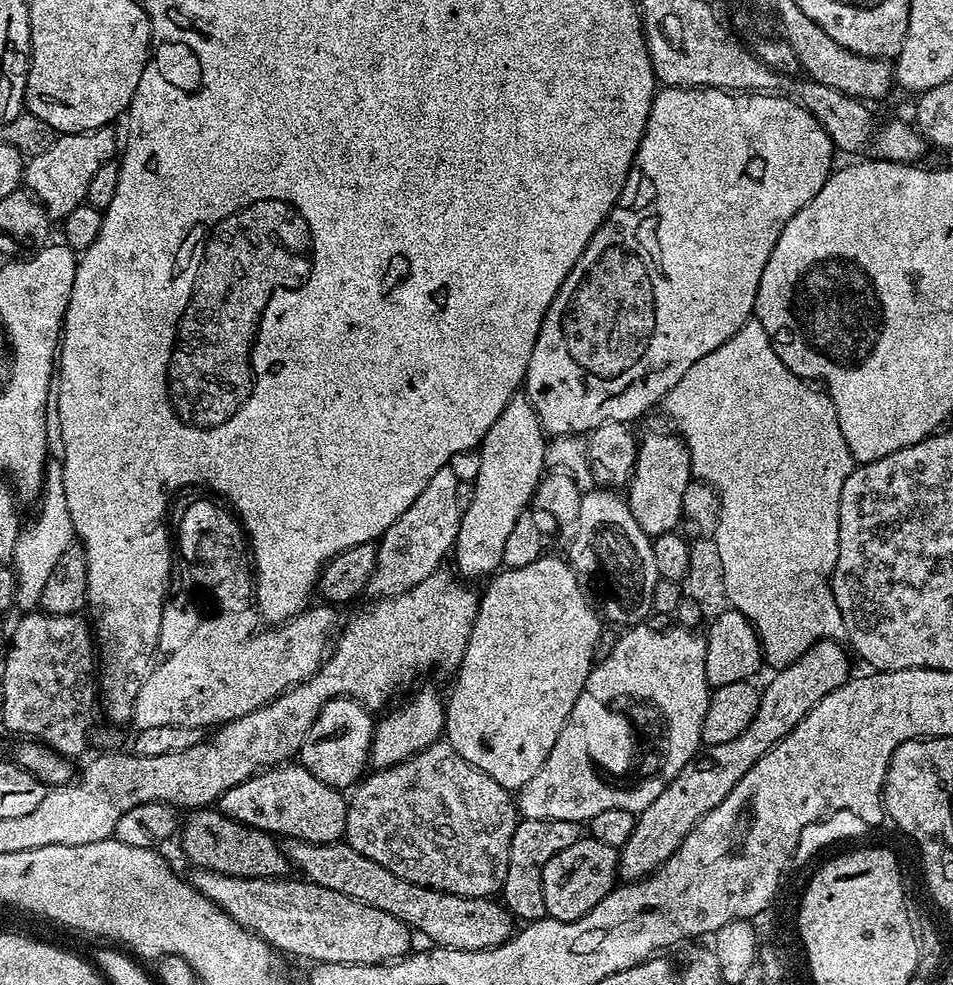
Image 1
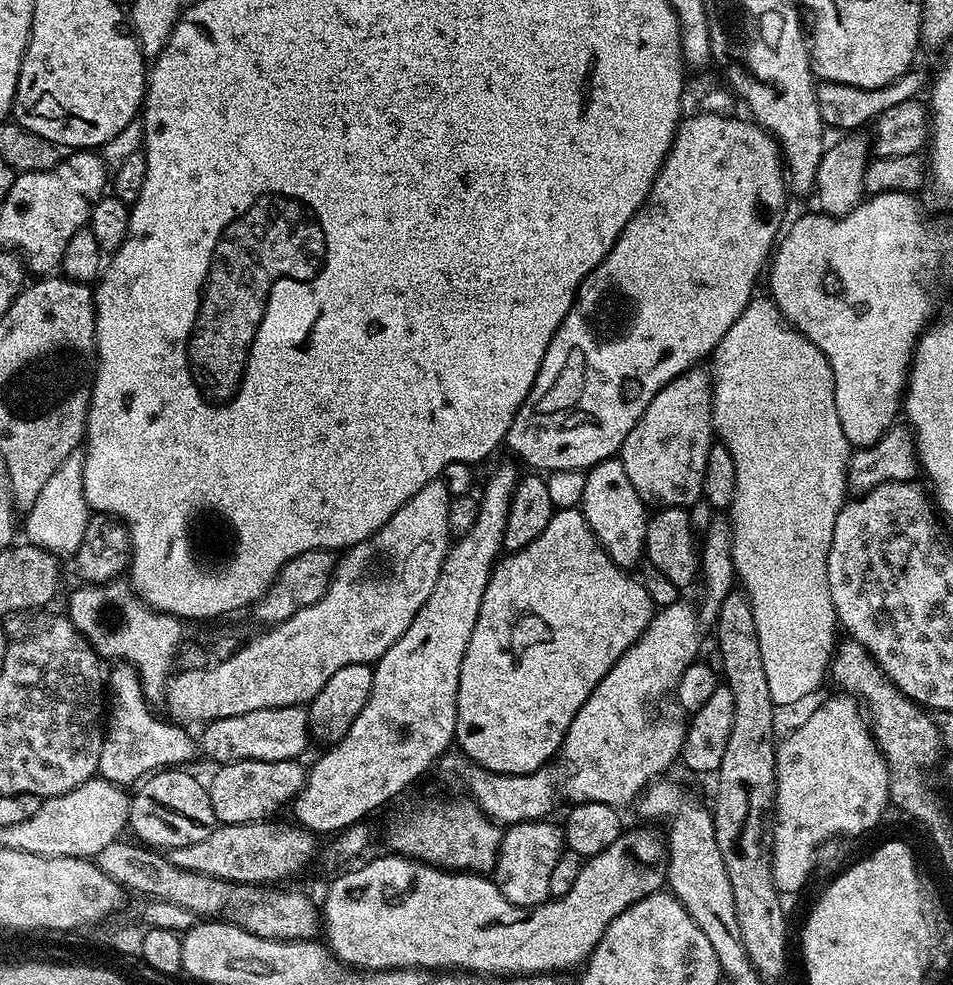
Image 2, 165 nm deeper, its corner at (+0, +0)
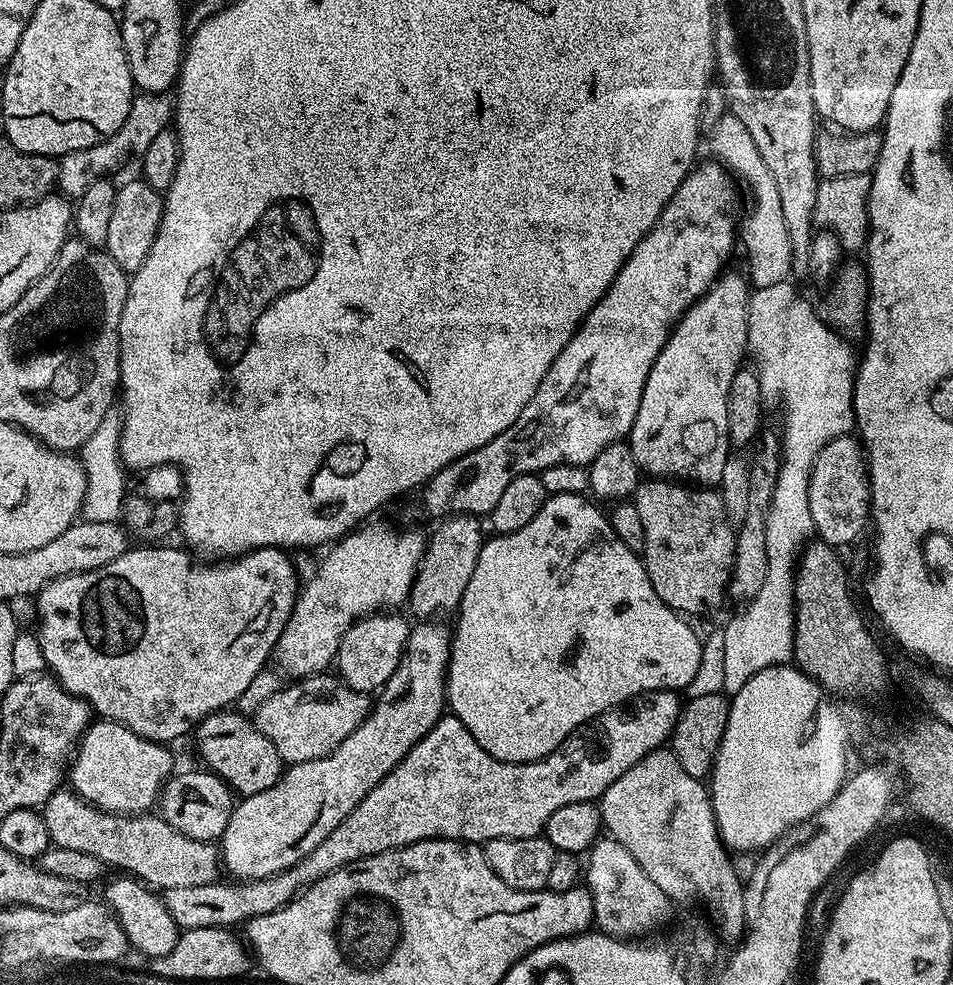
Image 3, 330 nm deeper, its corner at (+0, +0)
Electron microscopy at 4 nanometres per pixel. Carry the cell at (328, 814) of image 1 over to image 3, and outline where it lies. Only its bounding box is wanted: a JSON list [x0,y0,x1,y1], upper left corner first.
[194,710,282,797]

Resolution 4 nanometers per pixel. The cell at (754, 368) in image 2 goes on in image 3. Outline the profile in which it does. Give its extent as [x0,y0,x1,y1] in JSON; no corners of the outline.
[723,279,858,694]

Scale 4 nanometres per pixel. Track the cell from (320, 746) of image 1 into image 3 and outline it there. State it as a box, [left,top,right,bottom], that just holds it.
[334,614,410,694]

